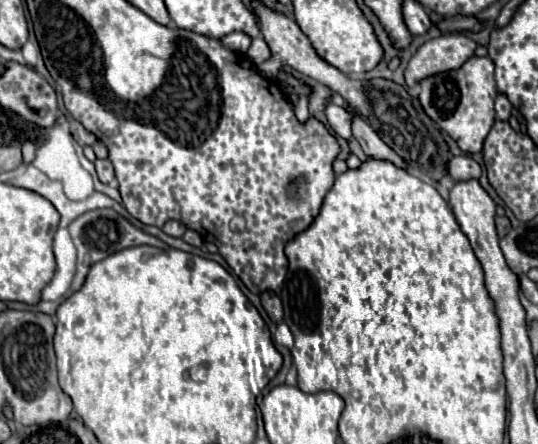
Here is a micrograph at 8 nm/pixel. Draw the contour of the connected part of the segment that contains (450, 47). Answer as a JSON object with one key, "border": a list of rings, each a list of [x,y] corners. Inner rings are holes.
{"border":[[[446,34],[426,42],[408,62],[404,72],[406,86],[416,86],[424,78],[444,74],[460,68],[470,56],[474,56],[476,42],[462,34]]]}

